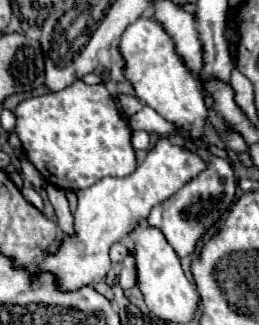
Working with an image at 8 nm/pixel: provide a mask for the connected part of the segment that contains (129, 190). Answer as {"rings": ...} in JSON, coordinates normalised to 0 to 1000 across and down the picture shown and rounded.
{"rings":[[[622,415],[606,440],[575,458],[560,495],[529,508],[506,538],[467,551],[413,545],[320,588],[297,588],[297,729],[266,735],[243,723],[236,754],[220,766],[197,766],[151,822],[212,840],[236,889],[305,889],[320,877],[351,877],[359,865],[390,865],[429,828],[421,760],[444,742],[490,729],[506,717],[506,698],[529,698],[544,680],[568,674],[583,637],[629,625],[629,612],[653,612],[676,588],[691,588],[691,575],[753,551],[753,538],[768,538],[784,514],[799,514],[799,495],[753,477],[753,465],[722,458],[699,440],[676,440],[645,415]]]}

